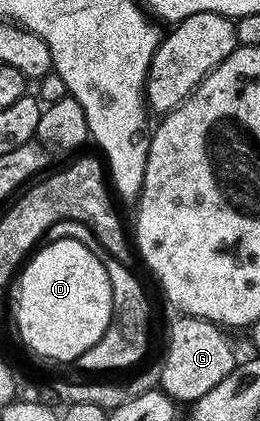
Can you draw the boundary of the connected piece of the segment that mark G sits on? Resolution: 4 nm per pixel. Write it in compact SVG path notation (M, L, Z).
M179 316L171 326L171 335L167 338L167 355L163 358L163 367L159 370L159 382L163 393L174 398L176 403L190 404L197 401L205 392L217 388L229 372L237 365L235 350L227 343L227 338L216 323L206 318Z

